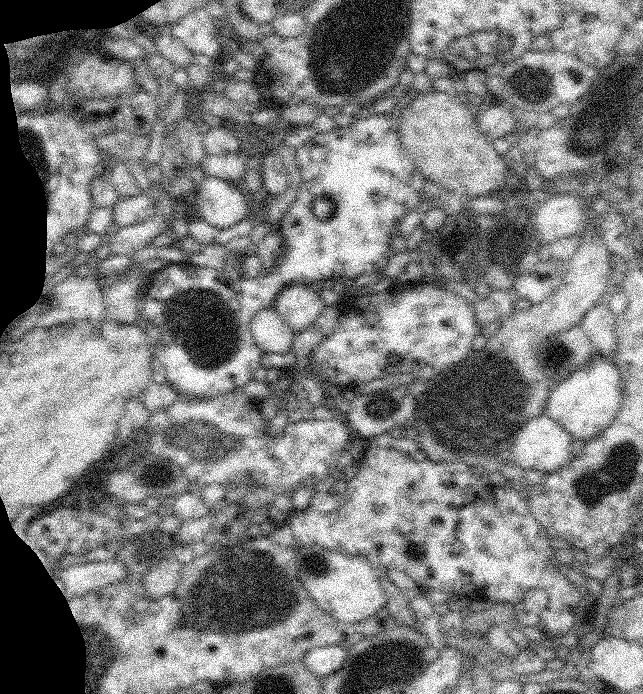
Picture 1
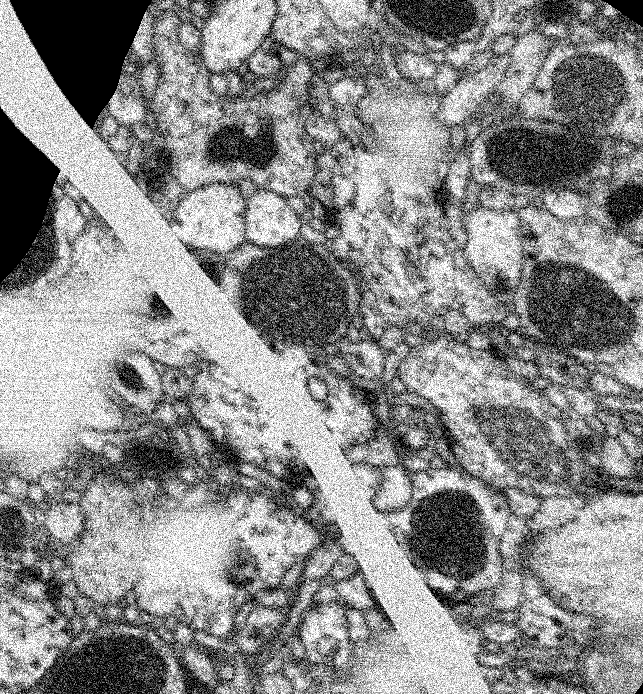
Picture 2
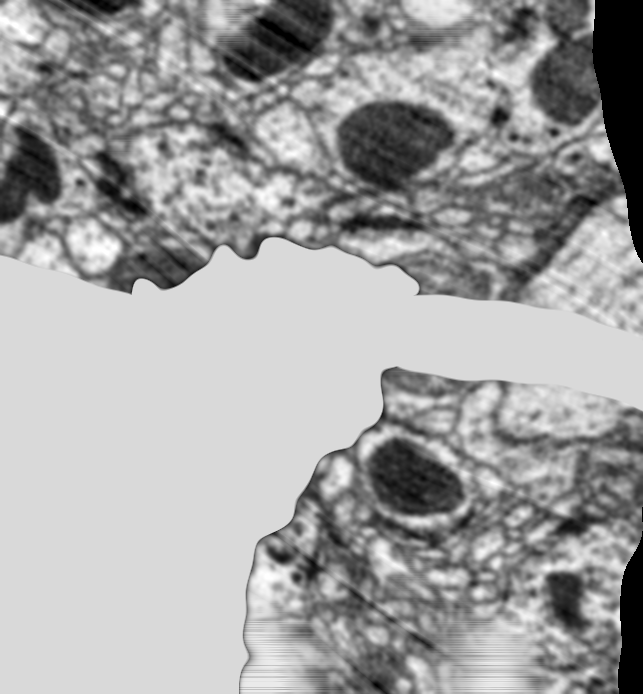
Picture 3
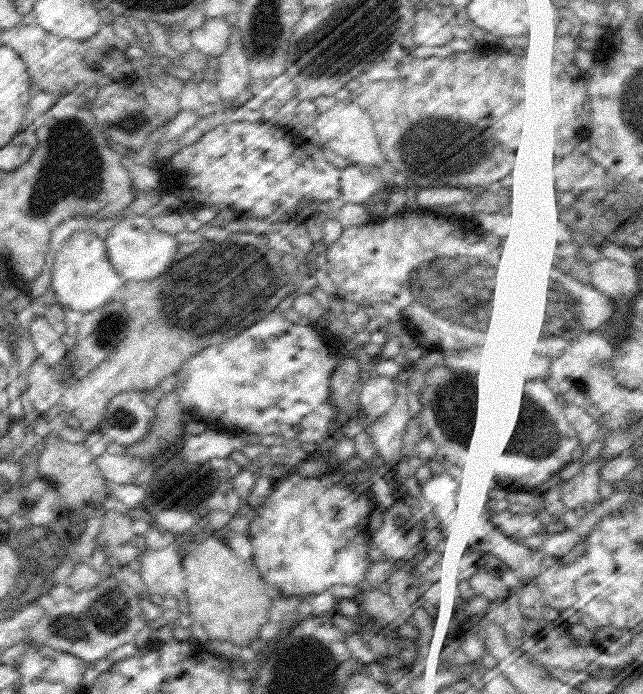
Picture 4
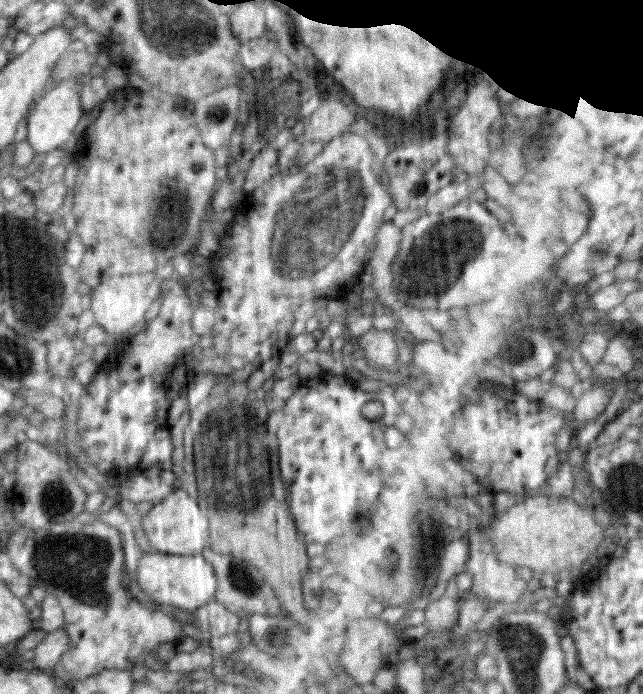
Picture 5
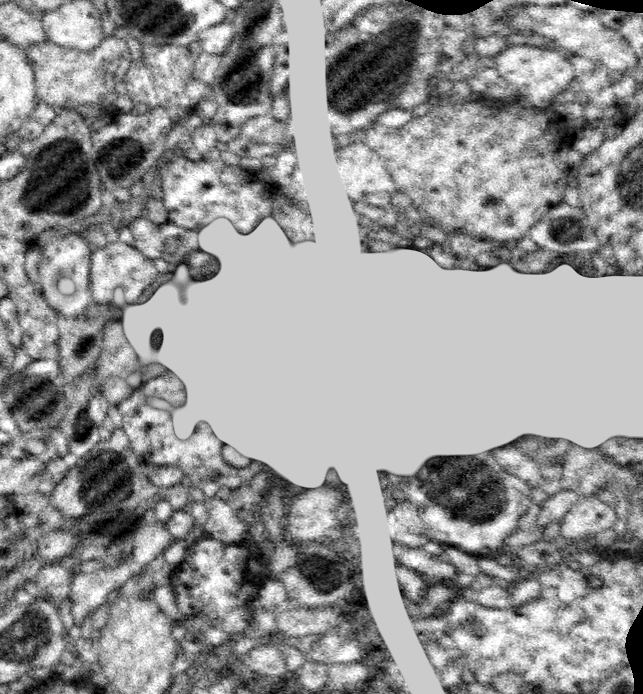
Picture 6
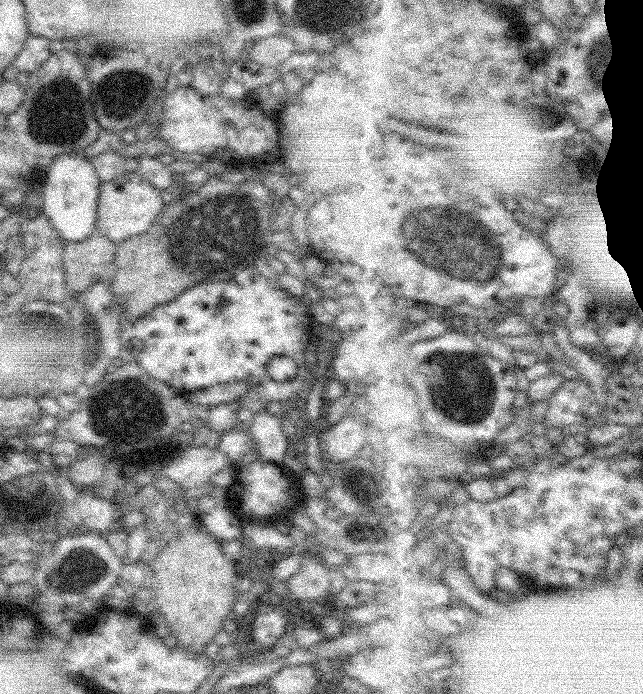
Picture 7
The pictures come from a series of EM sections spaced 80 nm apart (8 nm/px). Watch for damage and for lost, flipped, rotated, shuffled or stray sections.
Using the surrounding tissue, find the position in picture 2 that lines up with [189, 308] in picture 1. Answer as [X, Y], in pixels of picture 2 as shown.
[449, 553]

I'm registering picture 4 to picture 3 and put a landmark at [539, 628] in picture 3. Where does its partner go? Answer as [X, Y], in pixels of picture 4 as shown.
[614, 589]

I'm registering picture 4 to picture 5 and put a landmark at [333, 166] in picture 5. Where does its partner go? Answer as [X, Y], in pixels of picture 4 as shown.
[578, 298]

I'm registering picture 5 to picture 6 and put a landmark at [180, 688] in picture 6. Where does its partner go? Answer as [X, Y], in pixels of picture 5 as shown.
[601, 494]

